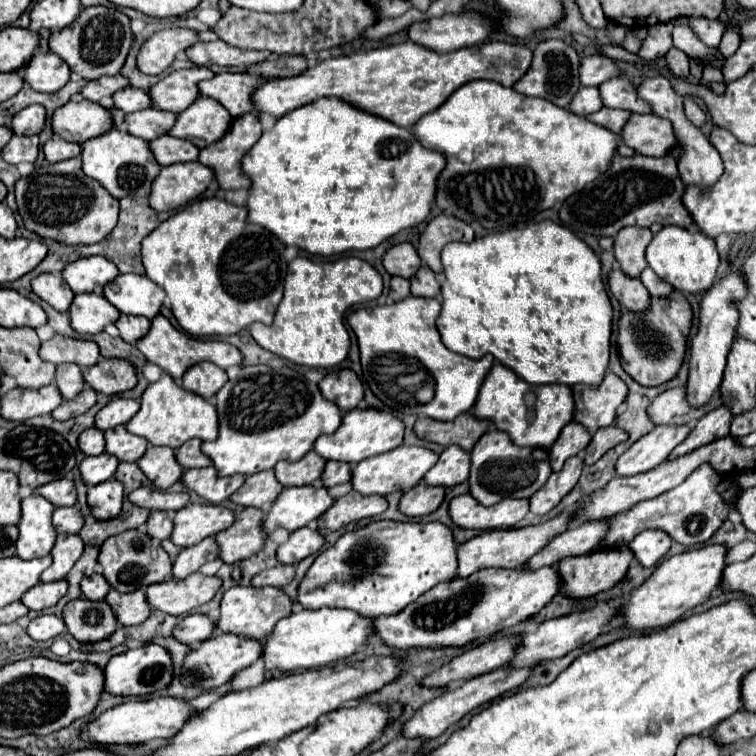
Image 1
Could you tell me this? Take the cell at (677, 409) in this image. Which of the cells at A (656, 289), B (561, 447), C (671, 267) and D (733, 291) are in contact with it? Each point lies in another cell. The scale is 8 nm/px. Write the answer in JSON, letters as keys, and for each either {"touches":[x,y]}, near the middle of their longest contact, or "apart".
{"A":"apart","B":"apart","C":"apart","D":{"touches":[695,406]}}

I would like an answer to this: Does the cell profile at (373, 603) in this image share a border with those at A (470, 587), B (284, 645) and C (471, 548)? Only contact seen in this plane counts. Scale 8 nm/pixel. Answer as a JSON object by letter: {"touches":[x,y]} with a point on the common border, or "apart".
{"A":{"touches":[414,599]},"B":{"touches":[339,608]},"C":{"touches":[456,560]}}

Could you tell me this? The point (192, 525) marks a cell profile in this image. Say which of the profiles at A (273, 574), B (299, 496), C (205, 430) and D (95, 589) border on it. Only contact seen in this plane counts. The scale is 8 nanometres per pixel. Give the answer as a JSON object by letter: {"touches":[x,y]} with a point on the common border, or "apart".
{"A":"apart","B":"apart","C":"apart","D":"apart"}

